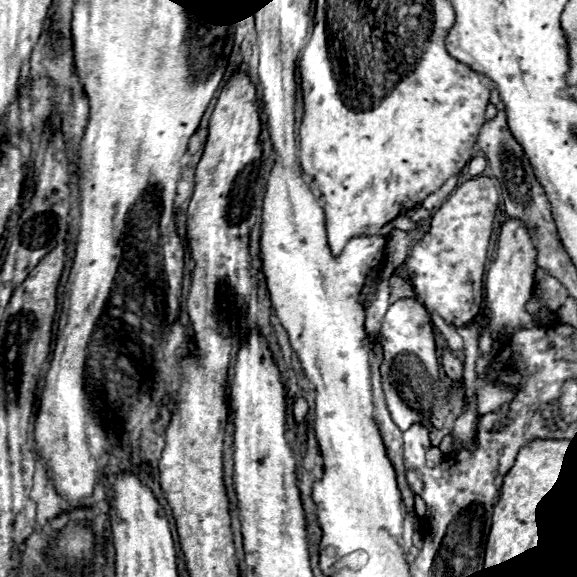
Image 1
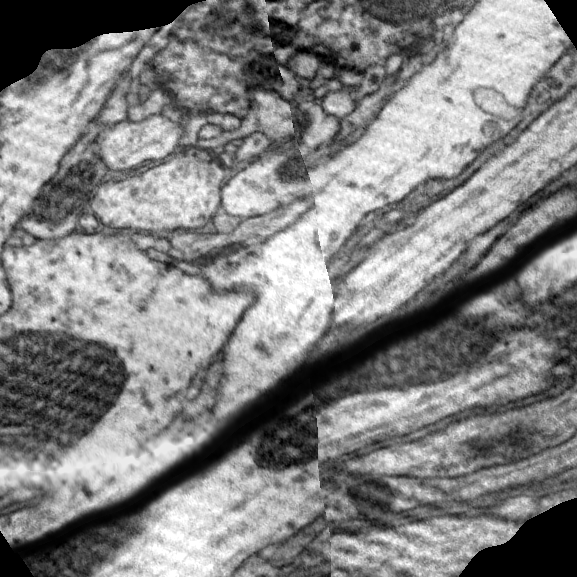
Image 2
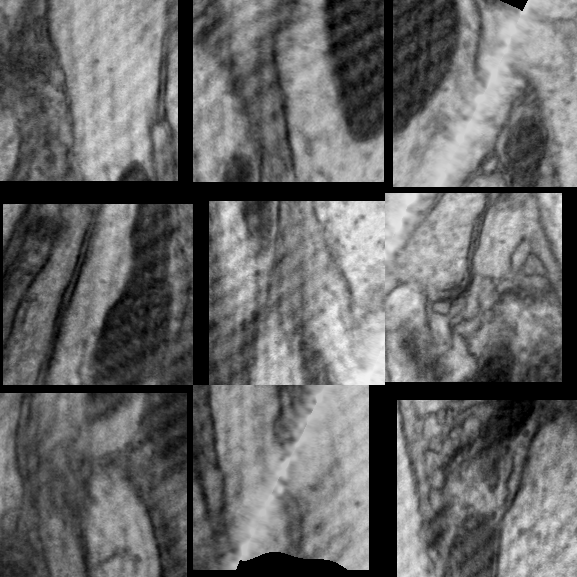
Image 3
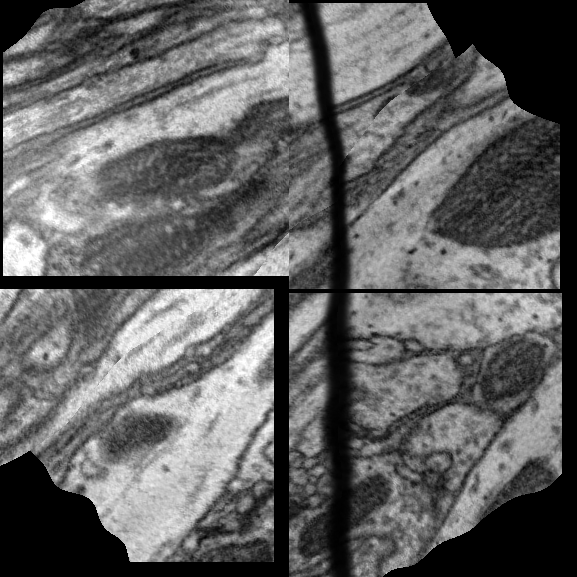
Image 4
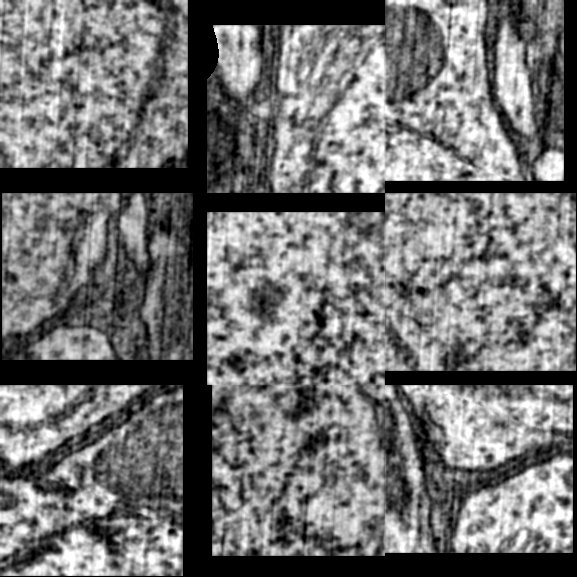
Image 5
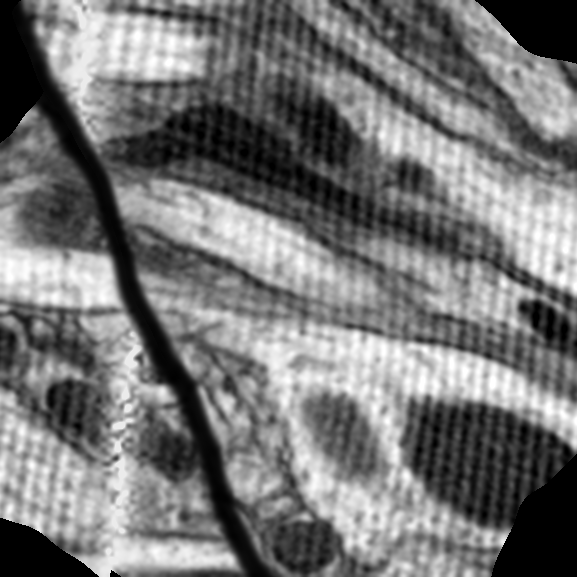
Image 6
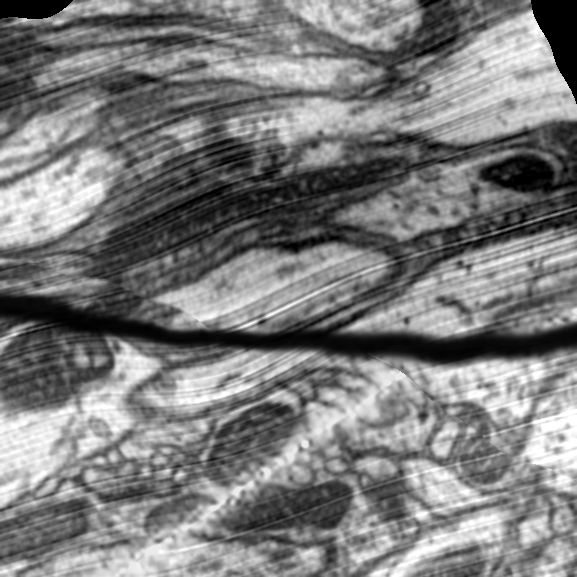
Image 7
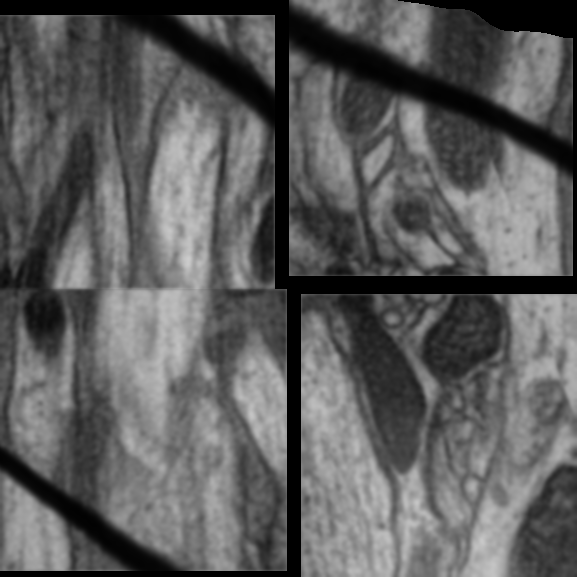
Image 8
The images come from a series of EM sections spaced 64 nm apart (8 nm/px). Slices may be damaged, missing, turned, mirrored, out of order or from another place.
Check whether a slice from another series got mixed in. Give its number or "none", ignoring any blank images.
5

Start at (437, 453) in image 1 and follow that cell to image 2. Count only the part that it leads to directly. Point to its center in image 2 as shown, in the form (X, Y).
(348, 77)

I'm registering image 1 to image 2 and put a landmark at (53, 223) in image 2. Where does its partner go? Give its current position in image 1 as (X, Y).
(493, 135)

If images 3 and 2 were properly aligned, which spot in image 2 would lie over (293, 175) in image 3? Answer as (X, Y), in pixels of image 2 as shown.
(186, 409)

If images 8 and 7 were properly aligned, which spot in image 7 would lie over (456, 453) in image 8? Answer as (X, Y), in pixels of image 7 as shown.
(145, 471)

